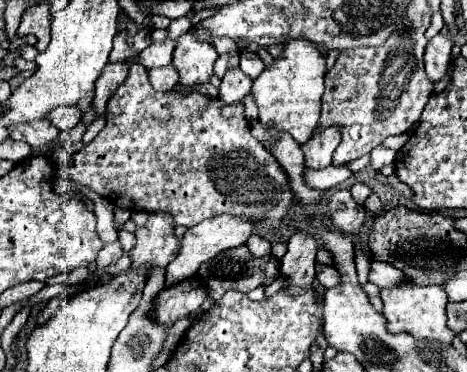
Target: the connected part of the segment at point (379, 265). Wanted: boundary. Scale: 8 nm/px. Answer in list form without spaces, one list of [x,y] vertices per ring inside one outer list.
[[[372,262],[370,264],[370,282],[374,282],[376,286],[384,288],[384,286],[398,286],[400,282],[412,282],[406,274],[400,274],[400,270],[396,270],[394,266],[386,264],[386,262]]]

